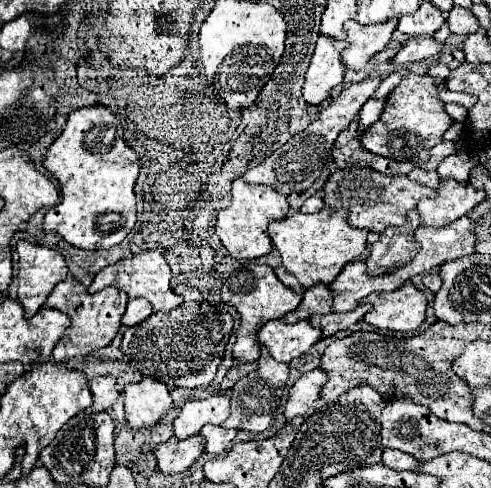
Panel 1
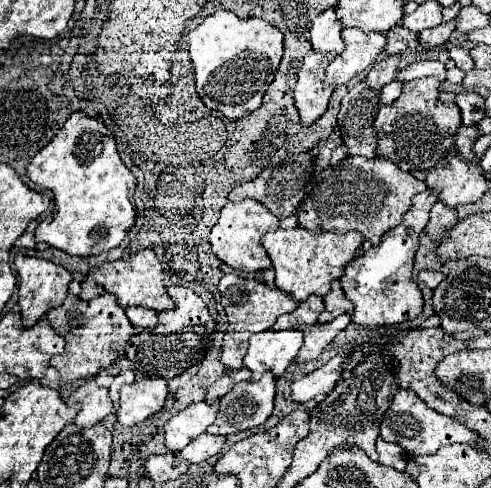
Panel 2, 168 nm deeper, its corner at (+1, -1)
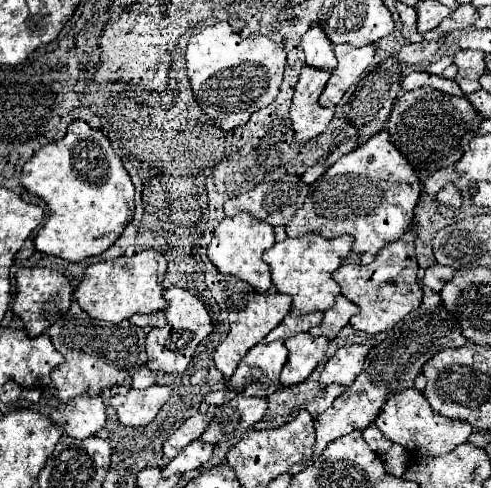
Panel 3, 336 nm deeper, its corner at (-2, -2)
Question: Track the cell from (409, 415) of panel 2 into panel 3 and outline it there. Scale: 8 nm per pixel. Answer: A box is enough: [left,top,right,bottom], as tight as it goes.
[376,387,472,457]

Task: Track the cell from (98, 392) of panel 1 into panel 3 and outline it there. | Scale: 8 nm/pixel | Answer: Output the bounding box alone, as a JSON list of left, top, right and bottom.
[64,395,106,439]

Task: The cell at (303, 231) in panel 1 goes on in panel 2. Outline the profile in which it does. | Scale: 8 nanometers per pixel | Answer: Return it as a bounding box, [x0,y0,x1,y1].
[261,228,363,302]

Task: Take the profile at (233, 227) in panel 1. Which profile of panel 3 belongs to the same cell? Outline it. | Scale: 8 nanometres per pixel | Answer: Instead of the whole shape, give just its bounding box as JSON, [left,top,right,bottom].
[208,213,274,293]

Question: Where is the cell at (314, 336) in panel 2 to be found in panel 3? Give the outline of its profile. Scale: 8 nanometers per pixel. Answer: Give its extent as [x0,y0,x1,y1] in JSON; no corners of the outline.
[280,333,328,387]

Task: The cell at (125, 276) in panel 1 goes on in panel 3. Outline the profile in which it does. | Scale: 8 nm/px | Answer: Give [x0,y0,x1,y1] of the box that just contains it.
[74,249,166,323]

